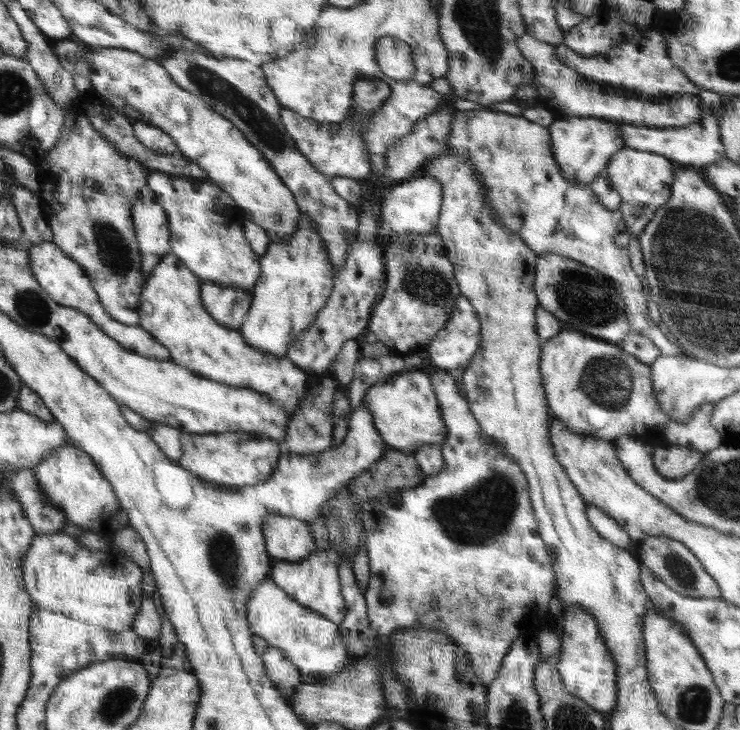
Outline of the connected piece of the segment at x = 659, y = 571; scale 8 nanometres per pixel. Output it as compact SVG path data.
M650 536L638 543L638 561L654 572L654 576L674 592L690 598L718 598L721 596L718 583L706 572L702 563L692 554L689 547L678 540L665 536Z

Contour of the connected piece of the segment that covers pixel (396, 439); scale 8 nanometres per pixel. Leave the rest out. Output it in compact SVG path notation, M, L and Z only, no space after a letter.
M408 369L370 386L362 400L372 411L374 425L390 448L413 454L422 446L442 445L446 440L446 423L442 419L430 376L419 369Z

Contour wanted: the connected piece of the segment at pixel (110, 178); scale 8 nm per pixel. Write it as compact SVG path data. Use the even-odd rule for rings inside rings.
M75 106L68 108L60 140L49 150L46 158L50 163L50 175L56 172L60 176L62 172L66 172L72 180L70 198L41 198L43 214L53 233L52 243L58 245L71 260L82 266L100 303L114 320L127 325L138 325L138 308L141 305L142 290L147 277L144 277L141 271L142 256L136 239L131 208L138 200L141 188L146 186L150 170L136 159L122 155L106 137L102 137L94 129L84 112Z

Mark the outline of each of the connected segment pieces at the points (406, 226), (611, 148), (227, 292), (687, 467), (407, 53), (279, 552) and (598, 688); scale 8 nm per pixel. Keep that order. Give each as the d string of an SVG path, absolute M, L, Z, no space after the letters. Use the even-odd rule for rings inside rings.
M430 175L415 176L392 187L384 196L381 228L390 233L389 241L394 235L403 237L406 234L414 234L415 237L423 237L424 234L436 232L440 208L442 208L442 183Z
M570 116L568 120L559 118L547 126L554 159L568 181L589 185L600 173L604 173L614 154L625 147L622 131L616 123L602 117Z
M202 281L201 300L218 324L239 329L253 302L253 294L240 288L222 287L210 281Z
M656 444L653 463L658 474L670 480L685 477L702 462L704 453L680 445Z
M382 37L376 43L376 62L380 70L394 81L410 80L416 68L411 46L398 37Z
M266 513L262 532L269 555L284 561L300 562L317 549L308 523L282 513Z
M572 605L564 614L569 634L562 634L560 662L555 665L568 693L581 698L600 713L606 713L617 706L616 661L606 647L604 637L598 629L598 621L592 613L580 605Z

